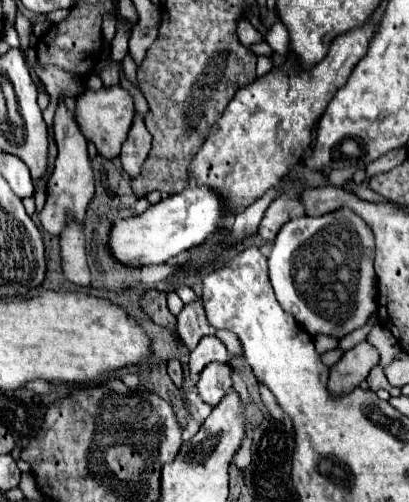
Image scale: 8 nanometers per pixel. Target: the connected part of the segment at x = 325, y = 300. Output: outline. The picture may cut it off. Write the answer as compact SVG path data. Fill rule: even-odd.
M342 207L322 217L302 217L278 231L268 259L278 303L312 335L342 339L376 313L374 233L352 209Z

